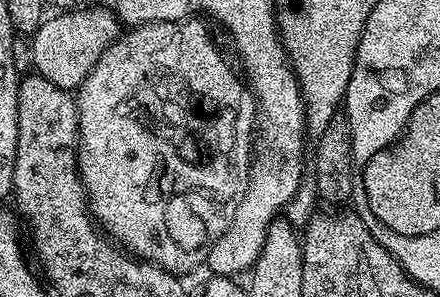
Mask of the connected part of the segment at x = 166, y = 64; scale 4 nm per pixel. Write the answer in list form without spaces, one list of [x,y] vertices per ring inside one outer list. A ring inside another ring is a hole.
[[[189,18],[141,24],[133,28],[134,35],[129,36],[128,40],[124,39],[124,43],[118,44],[112,51],[106,49],[102,58],[98,58],[92,73],[81,82],[76,96],[76,109],[80,111],[78,167],[89,212],[97,225],[121,248],[141,261],[157,264],[173,274],[185,274],[199,269],[201,265],[196,260],[196,254],[184,256],[184,252],[174,246],[164,232],[166,222],[162,220],[162,208],[158,204],[160,183],[156,181],[156,176],[148,176],[148,152],[144,152],[148,144],[144,144],[144,128],[140,128],[140,108],[152,108],[152,100],[156,100],[156,76],[176,76],[176,80],[188,80],[188,84],[196,84],[196,138],[200,138],[196,140],[196,152],[198,146],[202,146],[202,136],[206,144],[222,144],[220,136],[206,136],[206,130],[212,130],[216,122],[224,124],[238,115],[236,107],[240,104],[240,84],[231,66],[224,61],[223,54],[216,49],[202,21],[200,18]],[[208,88],[216,88],[224,100],[220,100],[220,104],[212,104],[212,100],[208,100]]]

